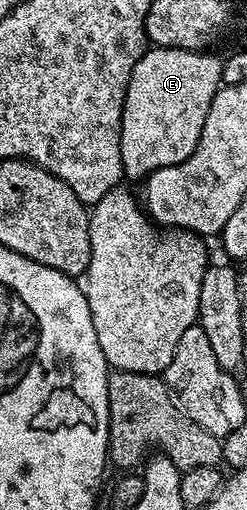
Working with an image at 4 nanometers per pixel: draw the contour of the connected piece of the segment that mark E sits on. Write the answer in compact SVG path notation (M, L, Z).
M149 47L135 63L121 120L121 162L126 178L144 179L156 169L183 163L195 151L211 99L222 86L222 58L209 52Z

